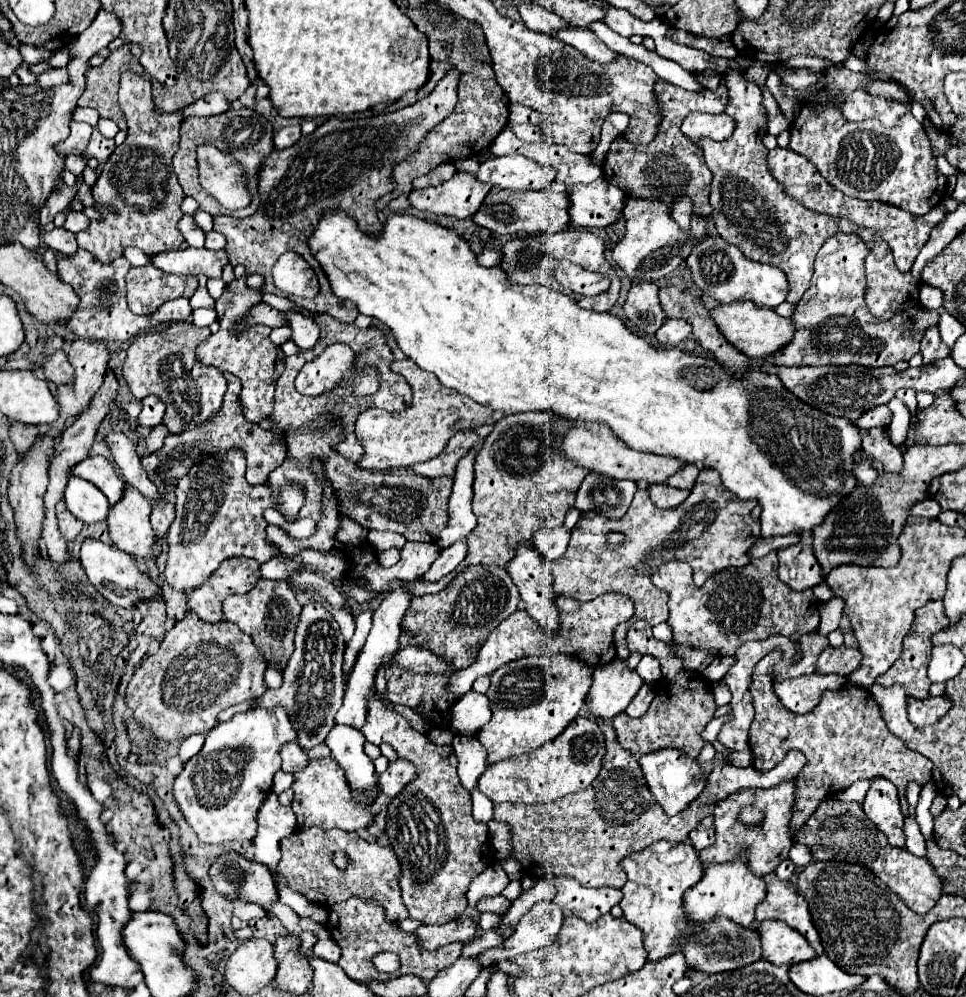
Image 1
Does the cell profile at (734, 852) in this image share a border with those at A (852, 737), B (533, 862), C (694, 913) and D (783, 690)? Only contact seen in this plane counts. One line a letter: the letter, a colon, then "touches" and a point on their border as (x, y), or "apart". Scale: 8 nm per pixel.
A: touches (791, 808)
B: touches (749, 787)
C: touches (736, 860)
D: apart

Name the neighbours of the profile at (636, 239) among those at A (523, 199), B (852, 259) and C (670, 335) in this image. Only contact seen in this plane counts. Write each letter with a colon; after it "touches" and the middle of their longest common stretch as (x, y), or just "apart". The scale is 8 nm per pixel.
A: apart
B: apart
C: apart

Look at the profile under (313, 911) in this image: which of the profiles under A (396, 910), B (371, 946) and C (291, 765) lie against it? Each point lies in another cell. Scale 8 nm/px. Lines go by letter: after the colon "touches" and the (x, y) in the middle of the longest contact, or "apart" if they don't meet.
A: touches (300, 893)
B: touches (327, 916)
C: apart

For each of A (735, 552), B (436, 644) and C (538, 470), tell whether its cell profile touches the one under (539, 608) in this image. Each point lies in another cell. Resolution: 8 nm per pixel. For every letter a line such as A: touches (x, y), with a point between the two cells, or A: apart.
A: touches (550, 575)
B: touches (515, 585)
C: touches (513, 549)

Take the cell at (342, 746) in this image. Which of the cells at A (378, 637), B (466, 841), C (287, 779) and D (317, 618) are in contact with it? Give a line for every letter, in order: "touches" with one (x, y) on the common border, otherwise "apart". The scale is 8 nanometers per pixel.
A: touches (348, 725)
B: touches (363, 735)
C: apart
D: touches (329, 732)

